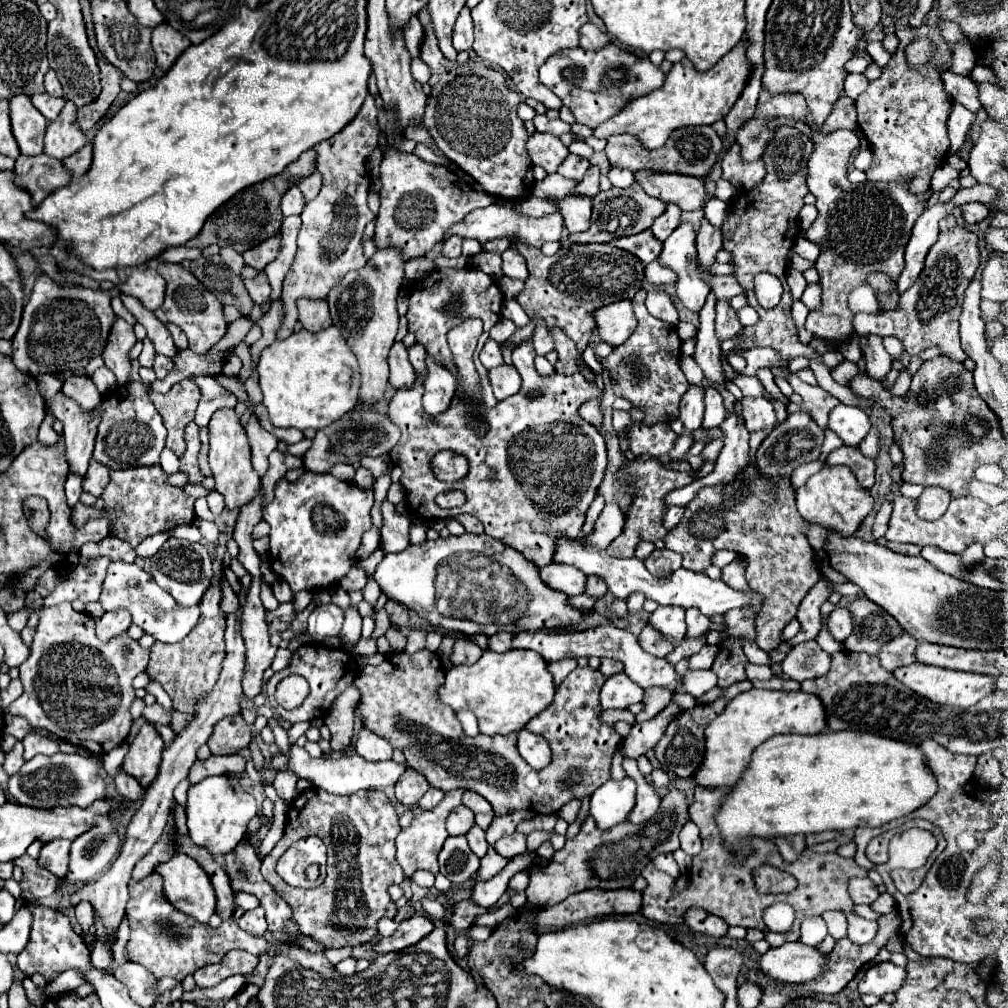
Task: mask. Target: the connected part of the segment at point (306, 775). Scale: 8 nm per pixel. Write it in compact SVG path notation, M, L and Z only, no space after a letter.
M292 745L288 753L276 753L272 759L270 759L270 765L272 769L278 773L278 771L290 771L294 775L298 775L300 779L308 779L314 787L318 789L324 789L324 791L330 791L334 795L352 795L356 791L362 791L362 789L384 789L384 787L392 787L398 777L404 773L404 765L398 765L394 761L384 761L384 763L368 763L366 759L362 759L360 755L354 755L354 757L348 757L348 759L328 759L328 757L320 757L320 759L314 759L308 755L306 749L298 747L298 745Z

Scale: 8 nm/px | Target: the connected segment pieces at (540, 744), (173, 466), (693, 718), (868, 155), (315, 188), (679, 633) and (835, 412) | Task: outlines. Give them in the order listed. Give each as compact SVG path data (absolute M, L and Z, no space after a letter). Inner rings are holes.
M526 729L518 733L518 751L532 769L542 769L550 763L550 747L542 735L534 735Z
M164 449L162 455L160 455L160 465L166 471L166 475L174 475L174 473L178 473L180 461L178 461L178 457L170 449Z
M720 697L710 705L698 705L694 709L686 709L668 725L664 737L654 747L656 759L662 763L664 771L674 773L676 777L690 777L698 769L698 765L702 763L702 755L704 755L704 727L712 719L716 719L716 715L720 715L720 711L726 707L726 703L728 701Z
M860 147L860 153L858 153L856 159L854 159L854 167L860 169L860 171L866 171L866 169L870 169L870 163L872 163L872 161L874 161L872 151L870 151L868 147Z
M314 171L310 177L300 179L296 185L298 185L300 191L304 193L306 201L310 201L310 199L314 199L314 197L318 195L318 191L320 191L320 187L322 187L322 175L320 175L318 171Z
M658 607L650 615L650 625L662 631L672 641L682 641L686 635L686 623L684 623L684 609L682 607Z
M836 405L830 411L830 421L828 427L842 437L844 445L848 447L858 447L858 443L866 437L870 431L870 419L860 407L850 407L850 405Z

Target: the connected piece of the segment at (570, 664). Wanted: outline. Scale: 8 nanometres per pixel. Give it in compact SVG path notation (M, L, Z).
M564 659L564 661L556 661L556 663L548 663L548 671L552 673L556 687L566 679L566 675L572 669L576 669L576 659Z

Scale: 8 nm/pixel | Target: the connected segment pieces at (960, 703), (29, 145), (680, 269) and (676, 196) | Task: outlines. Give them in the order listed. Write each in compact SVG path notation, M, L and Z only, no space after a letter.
M912 663L908 667L900 667L894 671L894 677L904 683L906 687L910 687L912 691L916 691L918 695L940 703L940 705L950 705L950 707L970 707L976 701L980 701L982 697L990 695L996 689L996 677L988 677L988 675L980 675L980 673L964 673L964 671L952 671L952 669L940 669L940 667L932 667L932 665L922 665L922 663Z
M16 95L10 101L12 133L18 141L22 155L42 155L44 153L44 131L48 121L30 103L26 95Z
M680 223L662 243L658 263L678 275L674 283L678 299L686 309L698 313L706 301L706 295L710 293L710 287L700 279L698 273L696 237L698 233L694 231L692 223Z
M640 171L636 181L644 187L644 191L664 203L676 203L682 211L702 209L710 199L706 191L706 183L698 177L686 177L678 173L652 173Z

